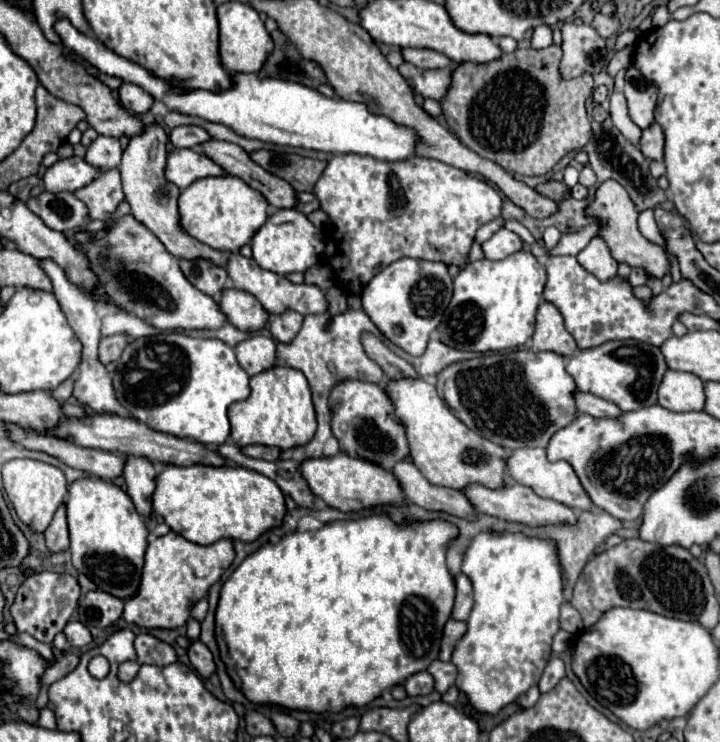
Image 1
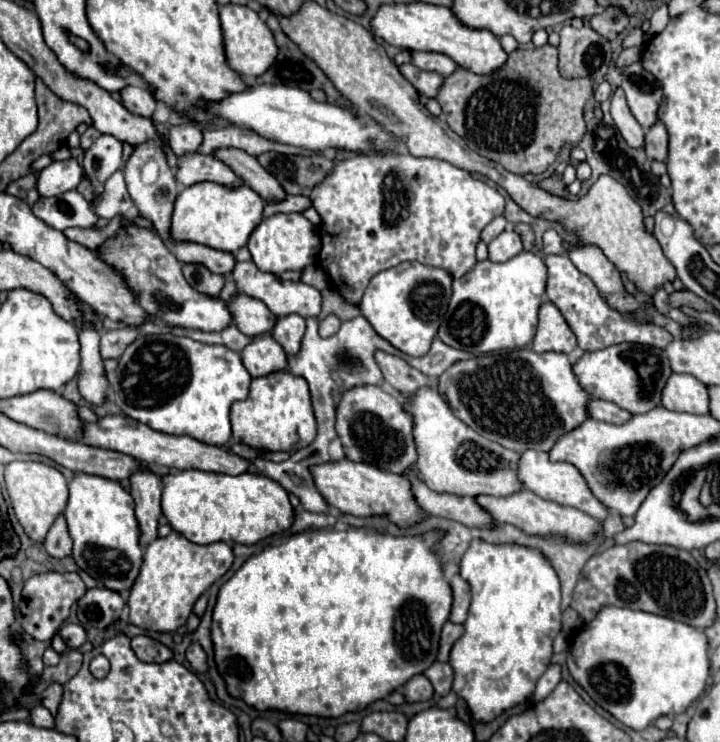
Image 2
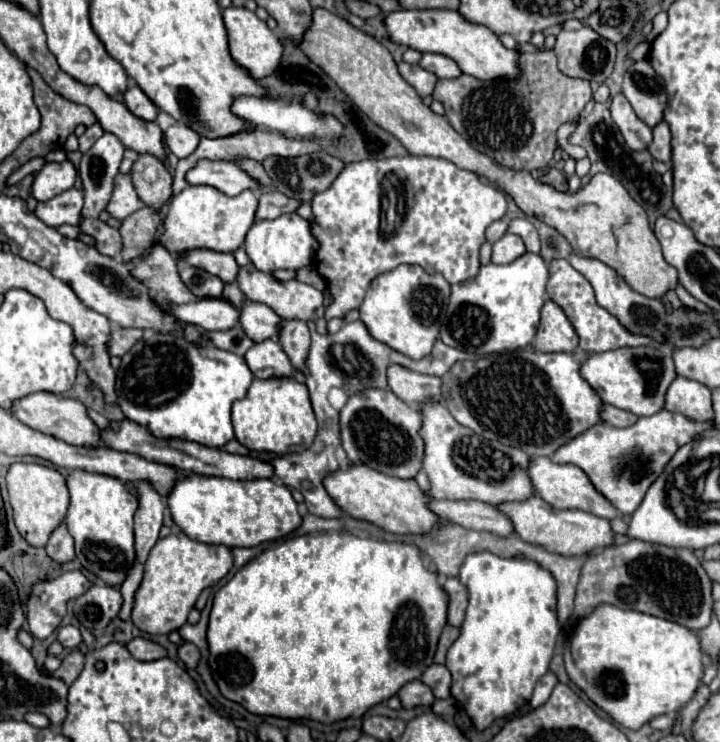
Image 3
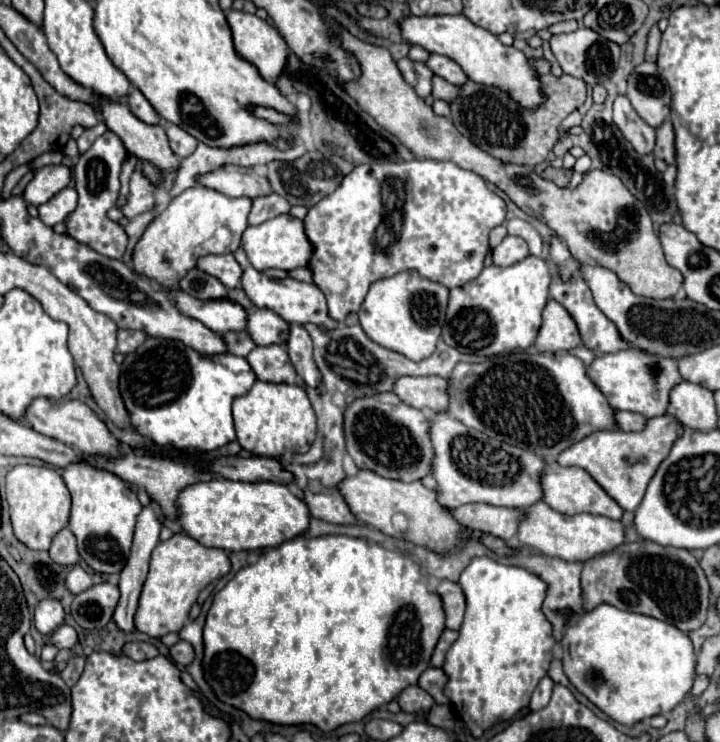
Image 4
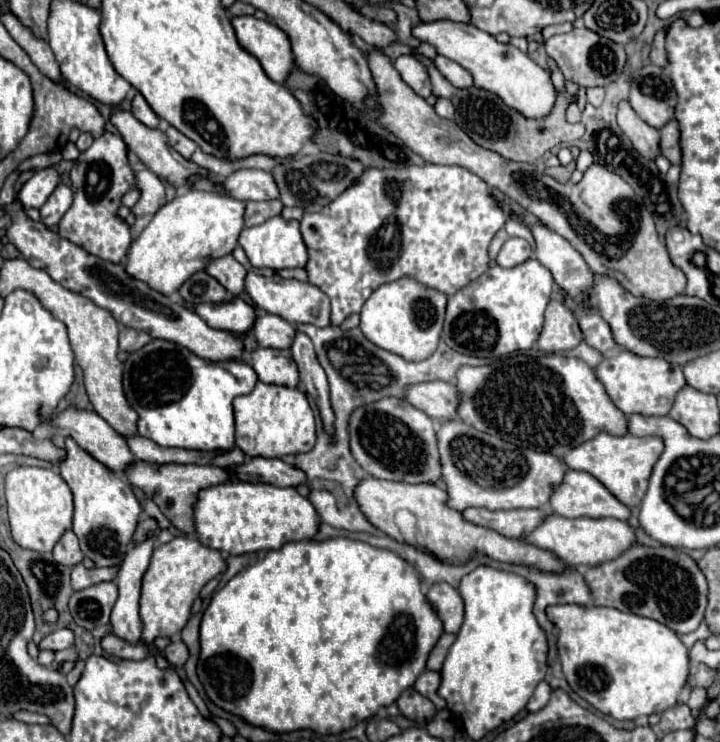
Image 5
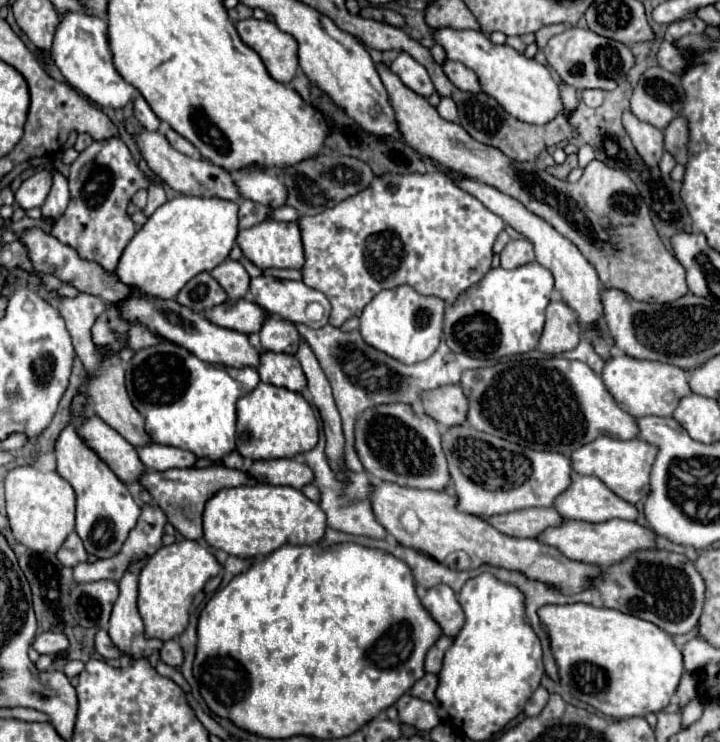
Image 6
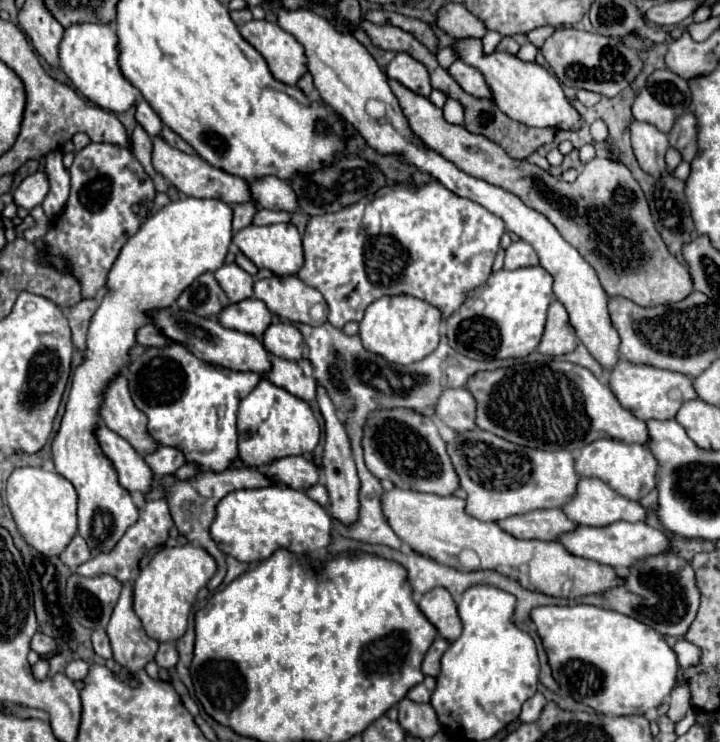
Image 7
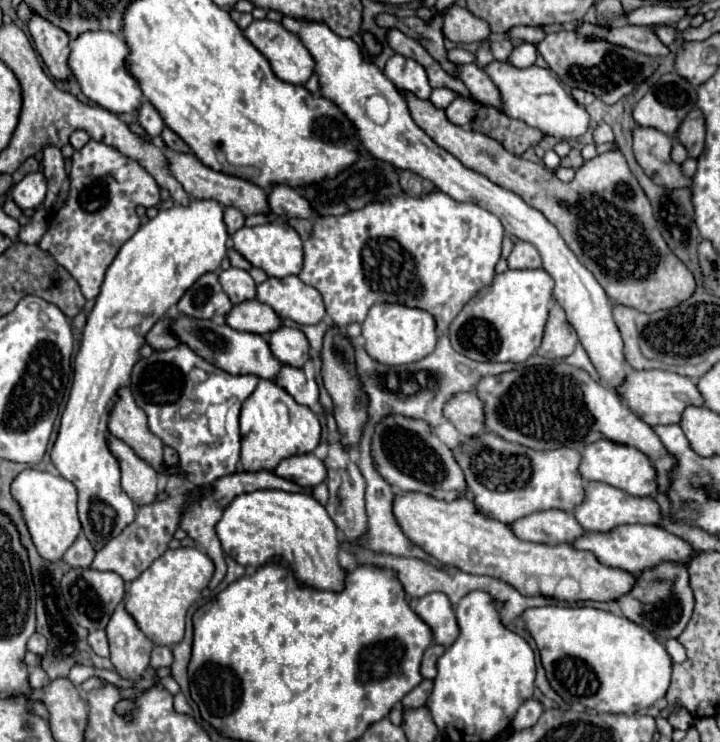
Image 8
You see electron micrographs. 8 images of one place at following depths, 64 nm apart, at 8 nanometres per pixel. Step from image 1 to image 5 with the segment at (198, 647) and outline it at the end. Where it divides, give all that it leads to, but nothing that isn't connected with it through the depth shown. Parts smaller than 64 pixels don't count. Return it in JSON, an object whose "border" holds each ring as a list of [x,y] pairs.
{"border":[[[174,640],[172,644],[166,646],[164,656],[172,666],[184,666],[186,660],[188,660],[188,648],[186,648],[186,644],[182,640]]]}

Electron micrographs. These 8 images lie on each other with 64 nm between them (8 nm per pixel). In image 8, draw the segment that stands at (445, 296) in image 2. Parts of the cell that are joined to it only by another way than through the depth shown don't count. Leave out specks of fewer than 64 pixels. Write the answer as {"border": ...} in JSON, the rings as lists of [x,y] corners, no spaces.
{"border":[[[374,304],[362,322],[362,338],[366,352],[382,364],[400,366],[426,358],[436,348],[436,320],[422,308],[410,308],[404,304]]]}

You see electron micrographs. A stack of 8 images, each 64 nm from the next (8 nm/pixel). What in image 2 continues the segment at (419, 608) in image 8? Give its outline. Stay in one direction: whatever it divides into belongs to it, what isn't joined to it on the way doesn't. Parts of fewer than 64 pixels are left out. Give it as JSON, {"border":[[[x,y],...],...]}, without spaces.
{"border":[[[460,574],[450,578],[450,586],[452,586],[452,592],[454,592],[454,604],[452,604],[450,620],[456,622],[456,624],[462,624],[466,620],[468,608],[470,608],[470,586]]]}

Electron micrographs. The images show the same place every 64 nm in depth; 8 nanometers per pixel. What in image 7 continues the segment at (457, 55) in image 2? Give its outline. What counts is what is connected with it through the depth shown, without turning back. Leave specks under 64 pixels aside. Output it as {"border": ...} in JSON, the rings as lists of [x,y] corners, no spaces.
{"border":[[[456,38],[452,42],[452,50],[458,54],[462,62],[482,72],[496,106],[508,114],[512,120],[518,120],[526,126],[536,128],[548,128],[548,126],[560,126],[560,130],[578,130],[582,126],[582,120],[578,112],[572,108],[570,100],[564,96],[564,90],[558,82],[558,78],[542,68],[536,62],[522,62],[518,56],[510,52],[482,52],[482,40],[480,38]]]}

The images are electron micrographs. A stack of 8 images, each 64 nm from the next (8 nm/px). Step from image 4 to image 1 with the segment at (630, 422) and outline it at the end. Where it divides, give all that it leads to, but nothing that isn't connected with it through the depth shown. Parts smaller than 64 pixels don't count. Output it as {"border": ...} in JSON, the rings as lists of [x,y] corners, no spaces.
{"border":[[[576,390],[574,400],[576,400],[576,408],[580,412],[592,414],[594,418],[616,418],[616,414],[622,414],[616,404],[612,404],[608,400],[602,400],[594,394],[586,394],[586,392]]]}

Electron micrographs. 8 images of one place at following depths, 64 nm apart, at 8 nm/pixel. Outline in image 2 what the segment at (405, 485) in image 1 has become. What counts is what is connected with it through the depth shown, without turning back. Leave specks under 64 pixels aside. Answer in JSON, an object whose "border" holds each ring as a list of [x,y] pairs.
{"border":[[[414,468],[406,470],[406,478],[412,484],[412,494],[416,504],[432,514],[432,516],[442,516],[442,518],[452,518],[464,526],[490,526],[492,518],[488,518],[488,514],[484,514],[484,510],[480,510],[480,506],[476,506],[476,500],[470,496],[454,496],[454,494],[440,494],[434,492],[426,486],[424,480],[418,478]]]}

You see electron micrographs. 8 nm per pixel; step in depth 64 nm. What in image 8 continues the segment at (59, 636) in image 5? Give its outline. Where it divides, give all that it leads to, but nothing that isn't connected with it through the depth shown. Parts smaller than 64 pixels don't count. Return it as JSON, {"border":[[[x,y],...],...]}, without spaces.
{"border":[[[38,632],[28,640],[28,650],[38,654],[38,656],[42,656],[46,652],[46,648],[48,648],[48,640],[42,634],[38,634]]]}

